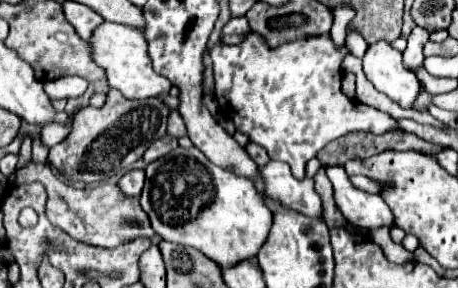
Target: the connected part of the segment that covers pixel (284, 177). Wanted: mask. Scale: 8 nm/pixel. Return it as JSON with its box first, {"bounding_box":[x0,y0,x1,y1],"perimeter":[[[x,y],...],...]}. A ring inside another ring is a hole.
{"bounding_box":[261,160,323,218],"perimeter":[[[271,160],[267,166],[261,166],[261,176],[265,180],[265,190],[269,198],[279,200],[285,208],[293,208],[311,218],[323,218],[321,196],[315,192],[313,178],[297,180],[289,164]]]}

